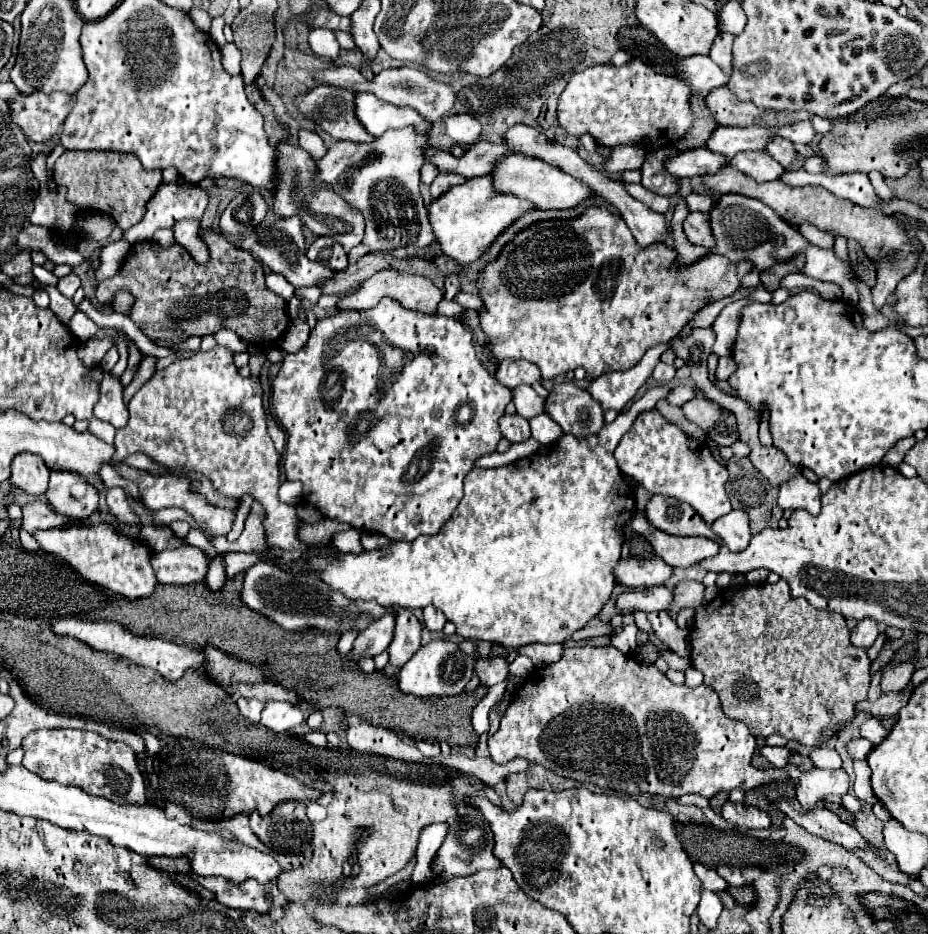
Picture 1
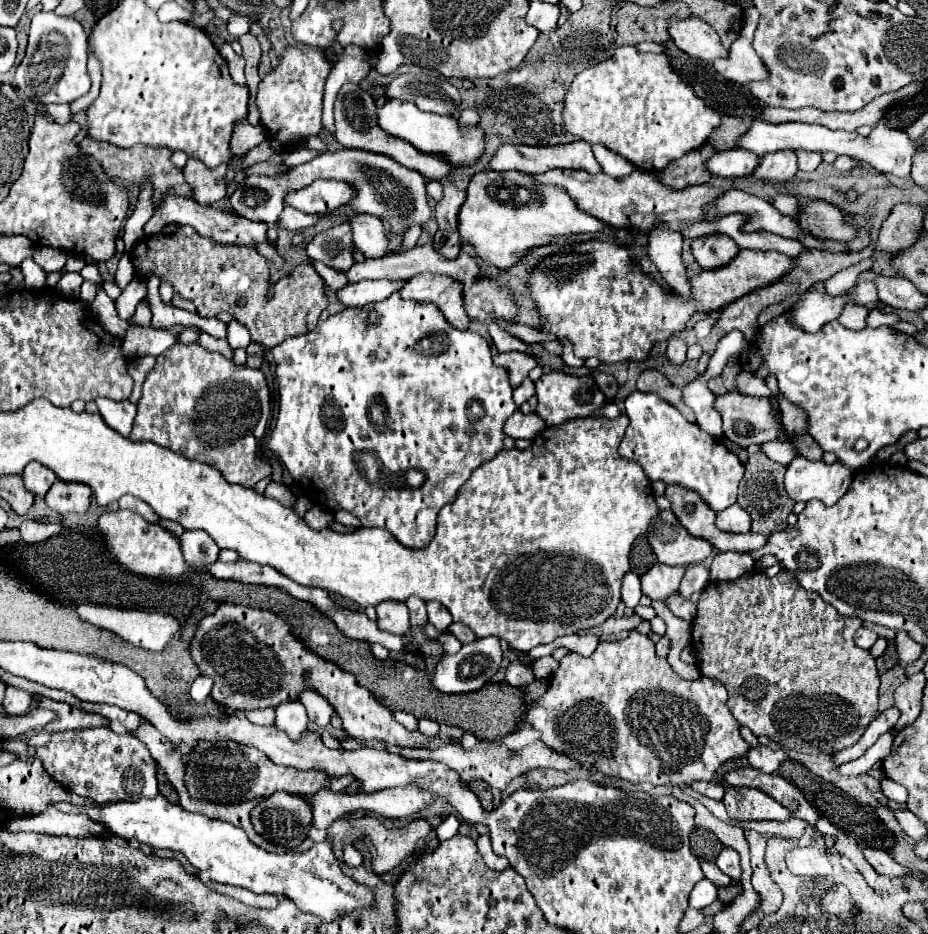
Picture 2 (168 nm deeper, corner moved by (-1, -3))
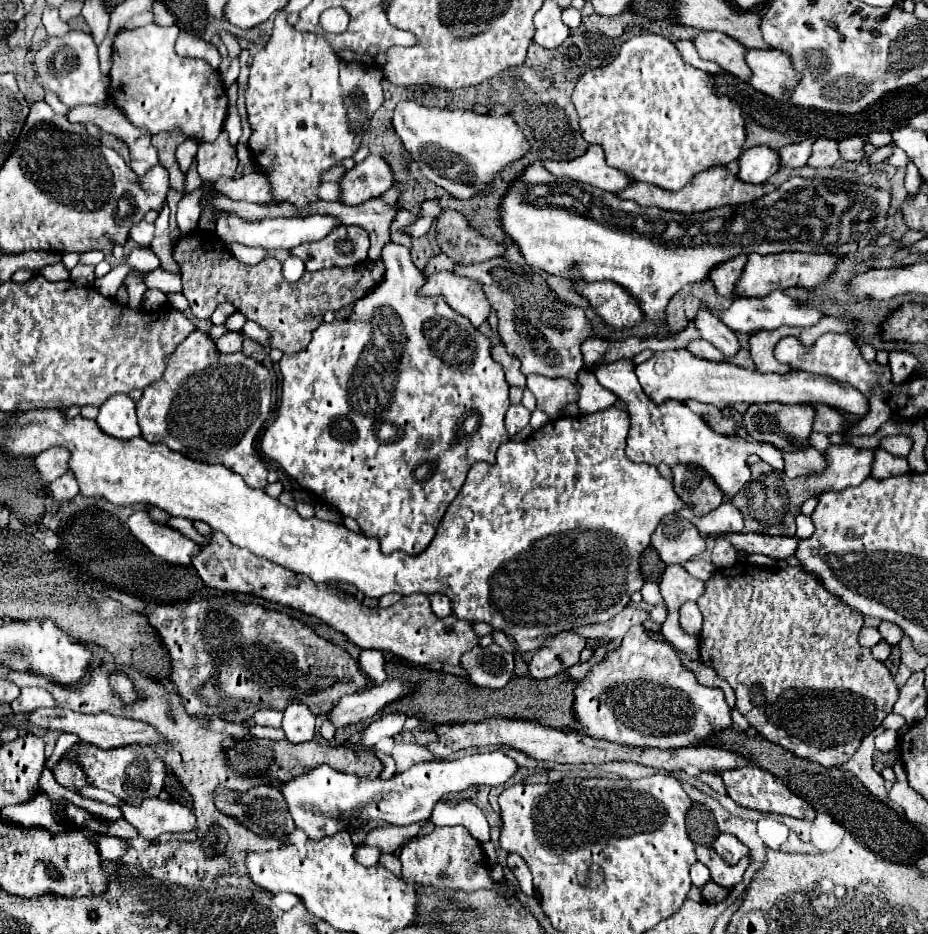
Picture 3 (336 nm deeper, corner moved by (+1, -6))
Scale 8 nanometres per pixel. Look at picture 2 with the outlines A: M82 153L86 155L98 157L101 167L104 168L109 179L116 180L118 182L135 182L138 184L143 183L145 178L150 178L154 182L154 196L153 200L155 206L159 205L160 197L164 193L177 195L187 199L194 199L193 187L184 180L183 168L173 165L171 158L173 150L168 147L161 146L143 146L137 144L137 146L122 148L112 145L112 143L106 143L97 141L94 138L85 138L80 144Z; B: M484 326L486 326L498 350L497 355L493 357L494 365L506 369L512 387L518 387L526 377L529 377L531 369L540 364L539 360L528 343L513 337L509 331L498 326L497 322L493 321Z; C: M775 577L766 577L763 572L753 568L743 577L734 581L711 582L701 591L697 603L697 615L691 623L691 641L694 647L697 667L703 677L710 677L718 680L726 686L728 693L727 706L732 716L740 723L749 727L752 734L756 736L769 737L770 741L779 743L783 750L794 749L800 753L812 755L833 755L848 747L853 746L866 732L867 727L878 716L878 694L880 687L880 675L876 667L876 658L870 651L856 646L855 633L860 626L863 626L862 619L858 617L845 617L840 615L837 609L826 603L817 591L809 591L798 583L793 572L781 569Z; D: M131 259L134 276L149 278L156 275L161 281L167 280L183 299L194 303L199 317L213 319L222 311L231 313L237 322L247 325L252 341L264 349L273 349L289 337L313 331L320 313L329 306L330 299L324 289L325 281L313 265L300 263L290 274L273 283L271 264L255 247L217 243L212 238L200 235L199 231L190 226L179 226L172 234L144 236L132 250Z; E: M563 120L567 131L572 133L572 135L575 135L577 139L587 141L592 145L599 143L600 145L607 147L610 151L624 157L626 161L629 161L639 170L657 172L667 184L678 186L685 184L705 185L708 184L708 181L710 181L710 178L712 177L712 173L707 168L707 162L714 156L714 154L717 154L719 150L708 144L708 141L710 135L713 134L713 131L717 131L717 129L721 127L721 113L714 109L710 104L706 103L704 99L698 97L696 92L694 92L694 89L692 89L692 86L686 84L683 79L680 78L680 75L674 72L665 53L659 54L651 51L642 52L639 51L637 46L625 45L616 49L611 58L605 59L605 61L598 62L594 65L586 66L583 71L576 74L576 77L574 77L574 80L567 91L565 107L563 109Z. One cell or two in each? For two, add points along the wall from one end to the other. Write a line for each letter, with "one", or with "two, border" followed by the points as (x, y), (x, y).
A: one
B: two, border (498, 353), (506, 350), (519, 350), (528, 354), (537, 363)
C: one
D: one
E: two, border (707, 144), (705, 143), (699, 148), (682, 155), (666, 168), (657, 172)

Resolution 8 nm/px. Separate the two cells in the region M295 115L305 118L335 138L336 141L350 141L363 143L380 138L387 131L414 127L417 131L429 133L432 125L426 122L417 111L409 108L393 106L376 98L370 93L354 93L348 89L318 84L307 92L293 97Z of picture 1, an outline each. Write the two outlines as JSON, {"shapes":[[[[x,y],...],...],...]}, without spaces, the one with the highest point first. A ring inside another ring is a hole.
{"shapes":[[[[318,84],[307,92],[297,94],[293,97],[292,104],[294,105],[295,115],[305,118],[313,124],[319,124],[321,128],[335,138],[336,141],[350,141],[363,143],[372,141],[374,138],[366,132],[365,128],[358,125],[354,115],[354,97],[356,93],[348,89],[336,88],[334,86]]],[[[356,93],[354,97],[354,115],[358,125],[374,139],[387,131],[414,127],[417,131],[429,133],[432,125],[426,122],[417,111],[393,106],[376,98],[370,93]]]]}

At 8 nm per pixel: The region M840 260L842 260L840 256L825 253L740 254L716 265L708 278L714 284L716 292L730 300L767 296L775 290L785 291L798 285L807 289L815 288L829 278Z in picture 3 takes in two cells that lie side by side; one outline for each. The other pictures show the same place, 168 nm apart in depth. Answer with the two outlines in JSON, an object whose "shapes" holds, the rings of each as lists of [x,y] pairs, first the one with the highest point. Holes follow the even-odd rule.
{"shapes":[[[[784,252],[761,255],[747,255],[747,261],[735,285],[736,298],[767,296],[775,290],[785,291],[794,286],[807,289],[824,283],[842,260],[840,256],[825,253]]],[[[740,254],[730,258],[727,262],[716,265],[715,269],[711,270],[708,278],[720,296],[730,300],[736,299],[735,285],[741,276],[746,261],[747,254]]]]}

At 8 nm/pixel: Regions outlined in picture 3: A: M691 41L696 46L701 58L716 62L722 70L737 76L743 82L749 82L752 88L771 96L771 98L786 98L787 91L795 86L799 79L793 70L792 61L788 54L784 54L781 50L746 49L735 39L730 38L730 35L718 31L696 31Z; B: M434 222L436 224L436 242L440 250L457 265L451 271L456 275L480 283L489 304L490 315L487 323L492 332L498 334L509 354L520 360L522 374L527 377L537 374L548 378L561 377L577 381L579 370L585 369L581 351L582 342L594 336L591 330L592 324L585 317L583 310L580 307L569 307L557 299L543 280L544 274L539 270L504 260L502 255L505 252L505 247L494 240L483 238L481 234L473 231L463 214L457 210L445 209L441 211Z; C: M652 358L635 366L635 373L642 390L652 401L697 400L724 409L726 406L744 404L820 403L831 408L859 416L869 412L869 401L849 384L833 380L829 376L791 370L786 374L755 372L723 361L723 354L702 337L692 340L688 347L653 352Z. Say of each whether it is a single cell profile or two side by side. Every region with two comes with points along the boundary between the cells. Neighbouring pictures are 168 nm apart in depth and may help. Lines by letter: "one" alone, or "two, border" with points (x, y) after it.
A: two, border (747, 49), (744, 54), (744, 60), (750, 72), (748, 81)
B: two, border (501, 256), (479, 261), (457, 265)
C: two, border (687, 347), (697, 357), (722, 361)

